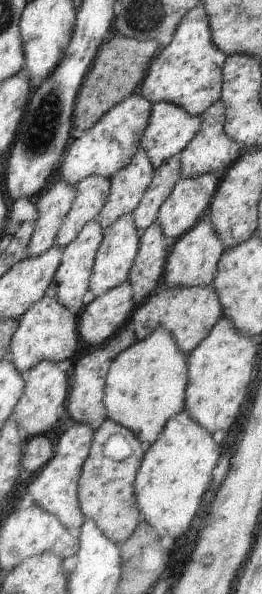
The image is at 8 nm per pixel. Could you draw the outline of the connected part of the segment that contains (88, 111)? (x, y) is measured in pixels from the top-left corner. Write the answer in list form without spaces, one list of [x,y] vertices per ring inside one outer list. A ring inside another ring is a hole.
[[[114,32],[113,37],[99,49],[94,65],[79,89],[78,101],[74,110],[74,126],[87,132],[95,128],[107,113],[111,112],[119,103],[127,100],[137,91],[139,83],[145,79],[145,73],[153,62],[153,57],[159,53],[159,41],[141,42],[137,39],[120,36]]]

